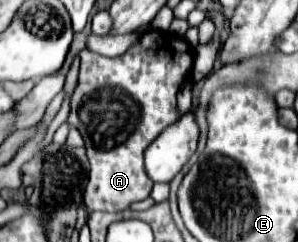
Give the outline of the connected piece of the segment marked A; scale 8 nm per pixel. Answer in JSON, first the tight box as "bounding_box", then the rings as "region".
{"bounding_box":[68,30,194,212],"region":[[[148,30],[140,36],[136,44],[132,44],[122,56],[106,58],[92,50],[80,52],[80,78],[78,86],[70,98],[70,116],[68,124],[78,128],[86,142],[86,156],[90,162],[90,178],[84,192],[84,202],[88,212],[104,210],[104,212],[120,212],[126,210],[132,202],[144,200],[150,196],[152,180],[144,168],[144,150],[154,142],[154,138],[172,122],[180,118],[176,112],[176,94],[180,84],[184,84],[192,72],[194,56],[190,44],[172,34],[160,30]]]}

